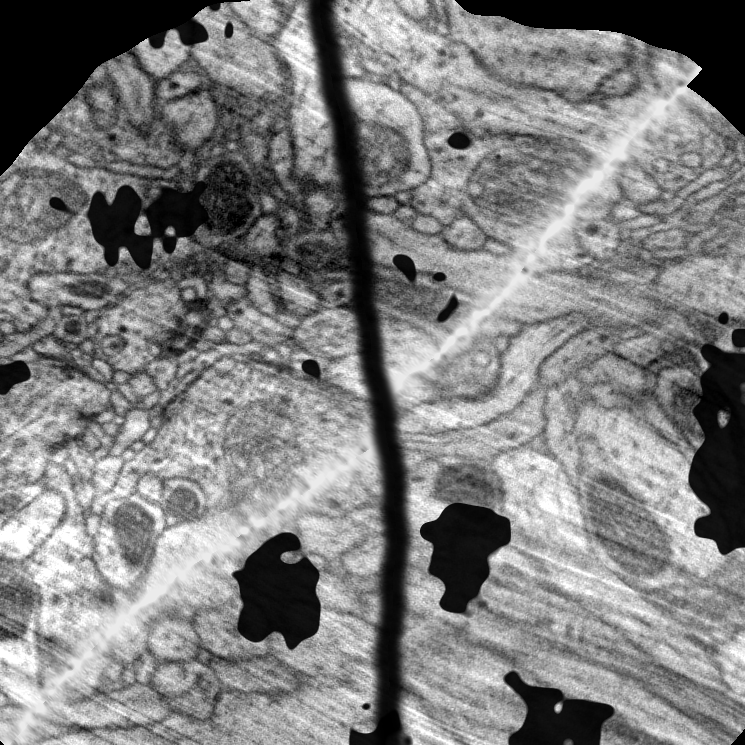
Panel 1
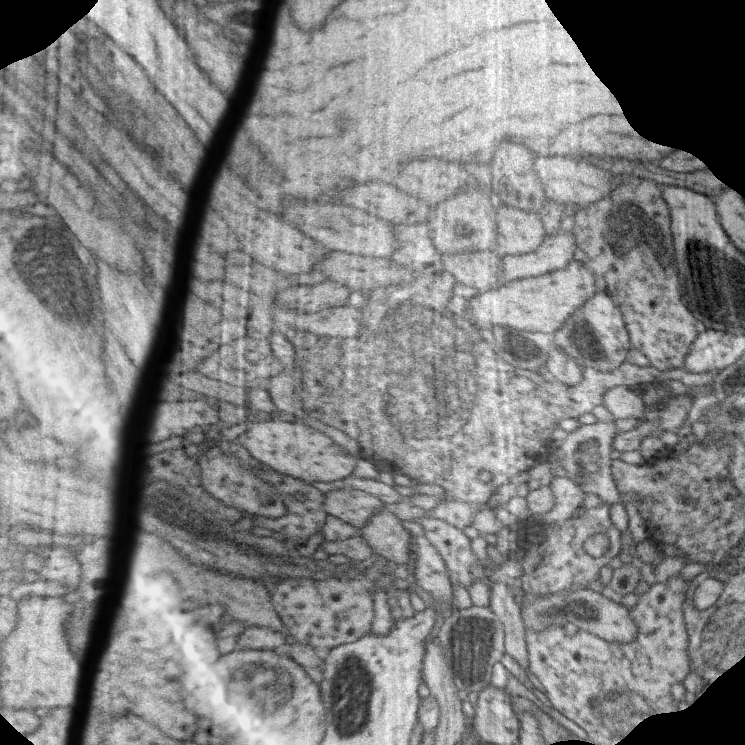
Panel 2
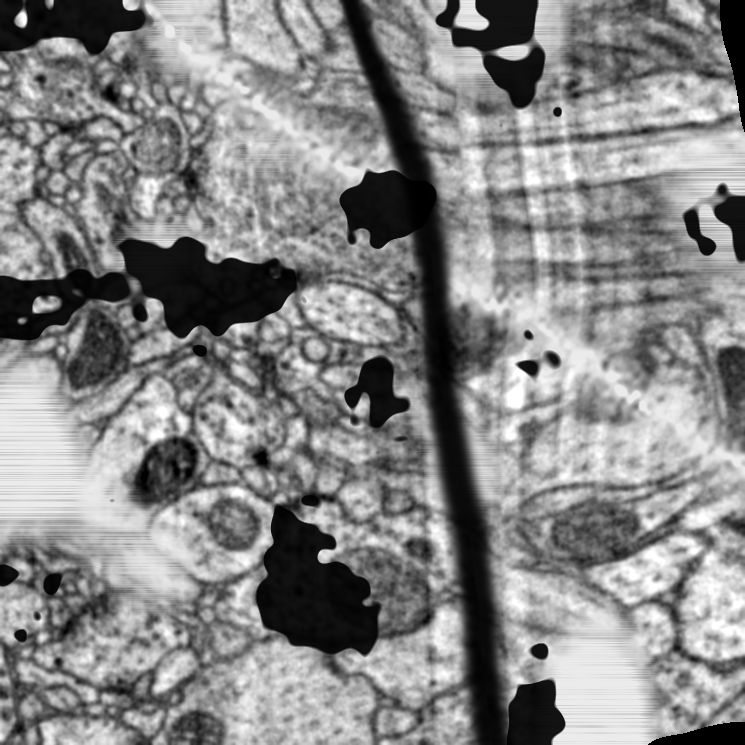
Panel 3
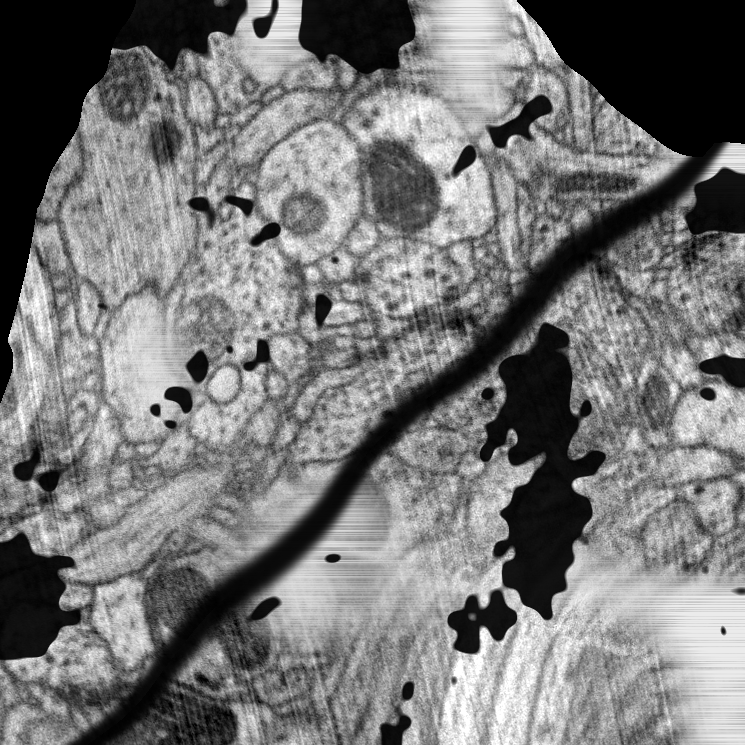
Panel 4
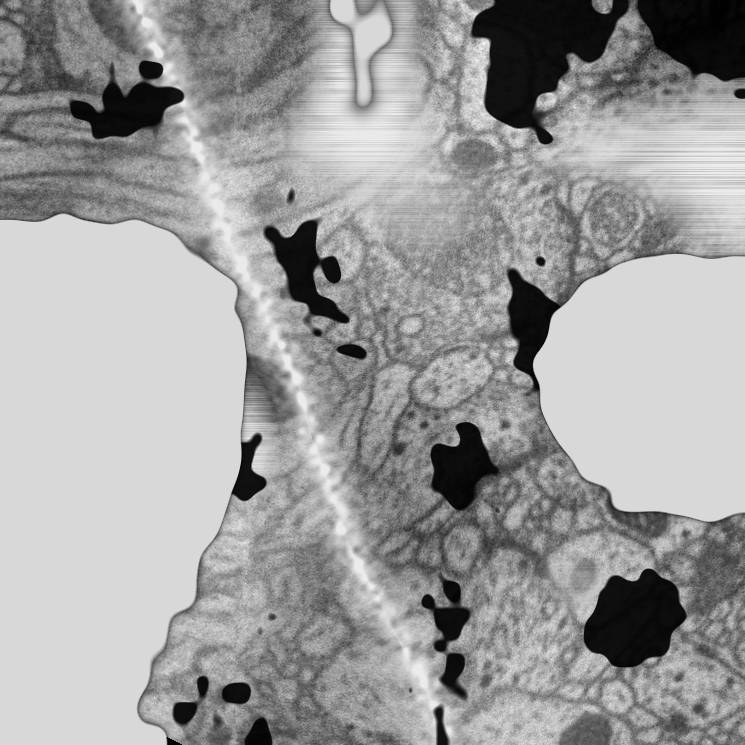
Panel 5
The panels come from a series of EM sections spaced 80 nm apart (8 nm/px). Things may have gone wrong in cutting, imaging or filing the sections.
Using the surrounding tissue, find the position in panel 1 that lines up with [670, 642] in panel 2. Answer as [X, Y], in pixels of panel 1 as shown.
[3, 292]

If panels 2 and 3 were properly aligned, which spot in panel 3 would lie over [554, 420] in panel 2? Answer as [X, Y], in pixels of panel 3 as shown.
[201, 131]

